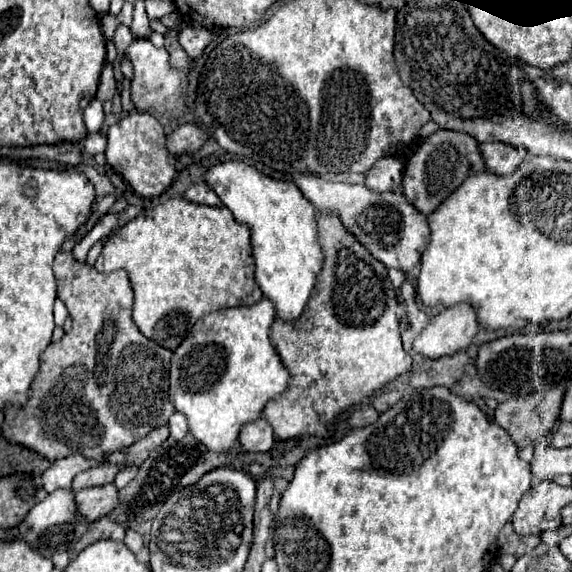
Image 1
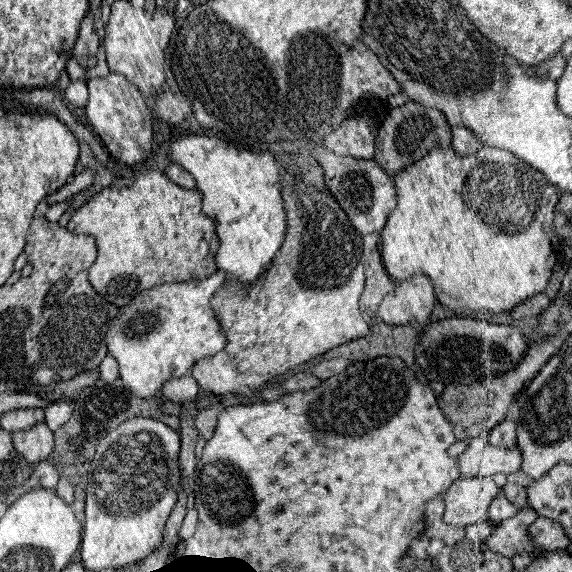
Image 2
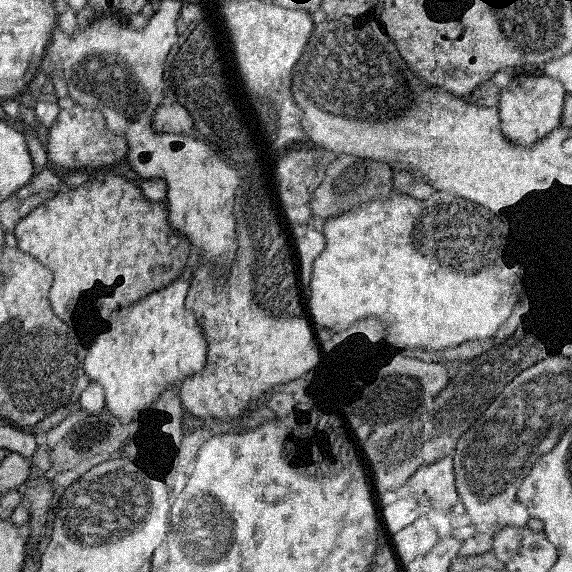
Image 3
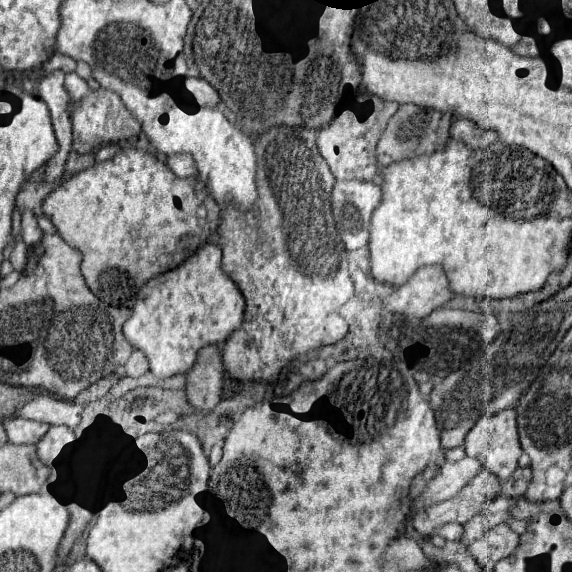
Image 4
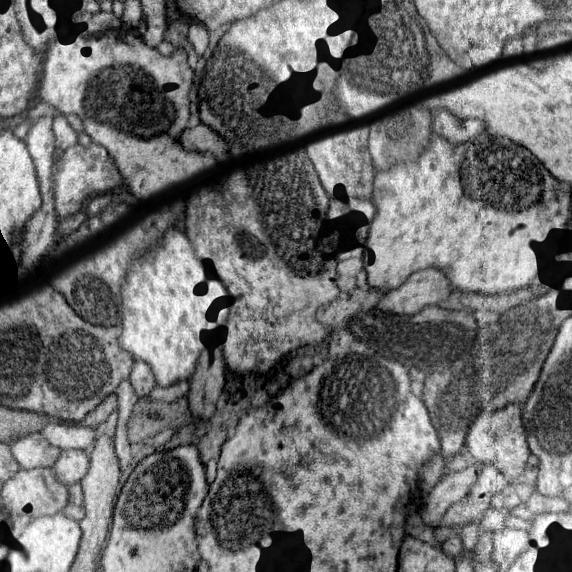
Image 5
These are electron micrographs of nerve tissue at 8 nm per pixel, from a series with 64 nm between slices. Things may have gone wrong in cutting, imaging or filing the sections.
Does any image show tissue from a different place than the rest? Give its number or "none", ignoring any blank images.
none

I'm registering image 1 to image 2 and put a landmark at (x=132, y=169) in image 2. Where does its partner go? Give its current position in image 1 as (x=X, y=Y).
(x=153, y=198)

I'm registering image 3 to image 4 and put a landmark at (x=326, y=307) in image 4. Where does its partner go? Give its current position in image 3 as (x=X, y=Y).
(x=290, y=341)

